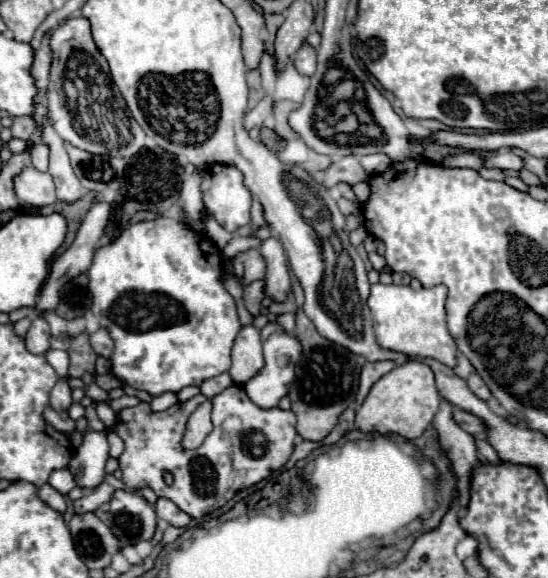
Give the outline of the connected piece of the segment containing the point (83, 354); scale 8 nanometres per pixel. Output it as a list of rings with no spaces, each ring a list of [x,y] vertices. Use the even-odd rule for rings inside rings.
[[[85,332],[71,340],[69,358],[71,358],[69,376],[81,376],[83,372],[93,372],[95,370],[97,354],[93,352],[93,348],[89,344],[89,336]]]

